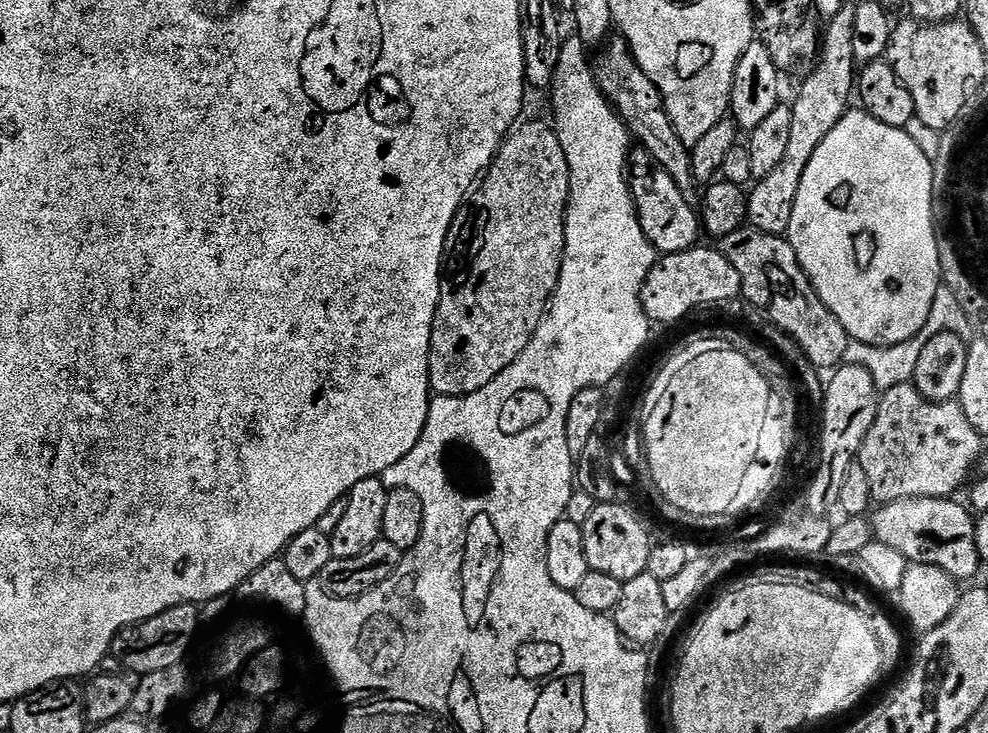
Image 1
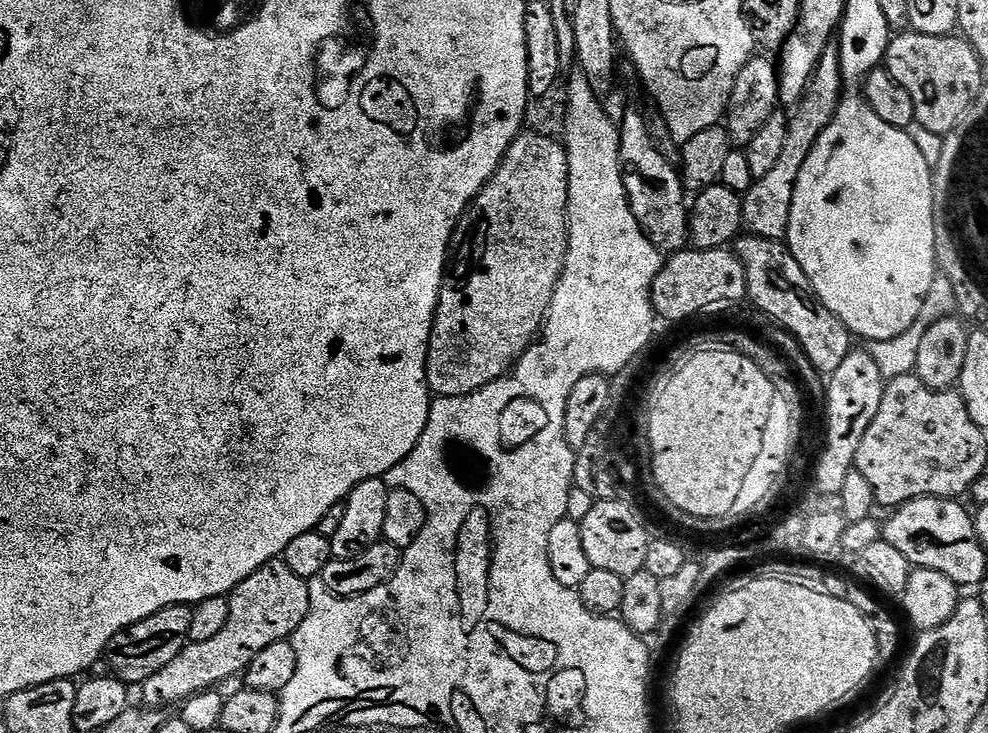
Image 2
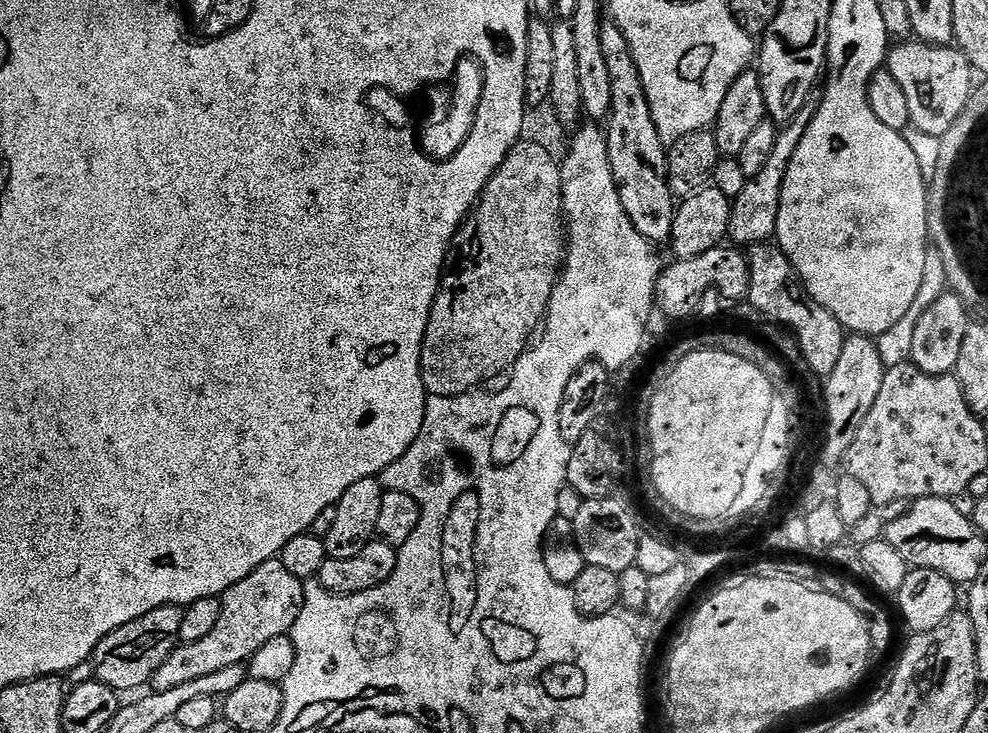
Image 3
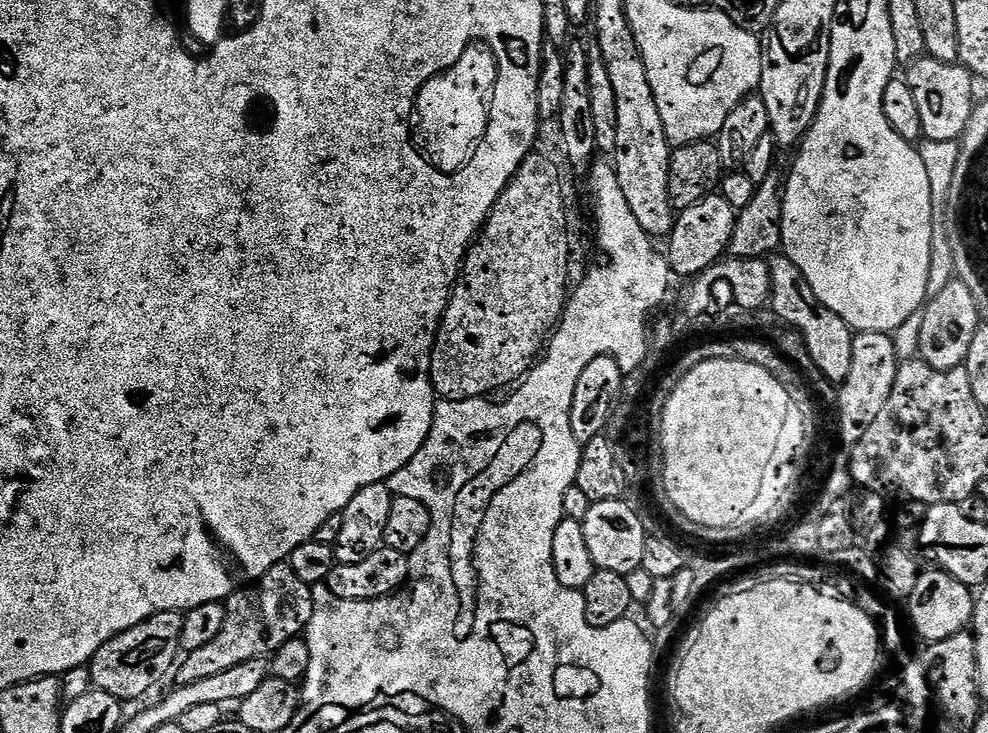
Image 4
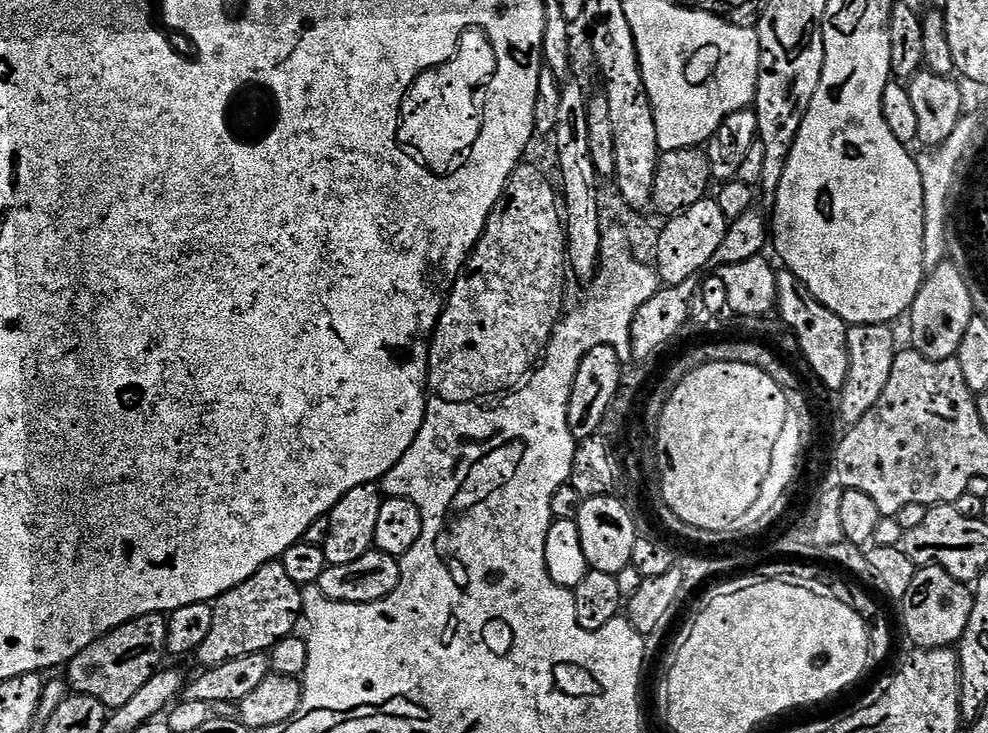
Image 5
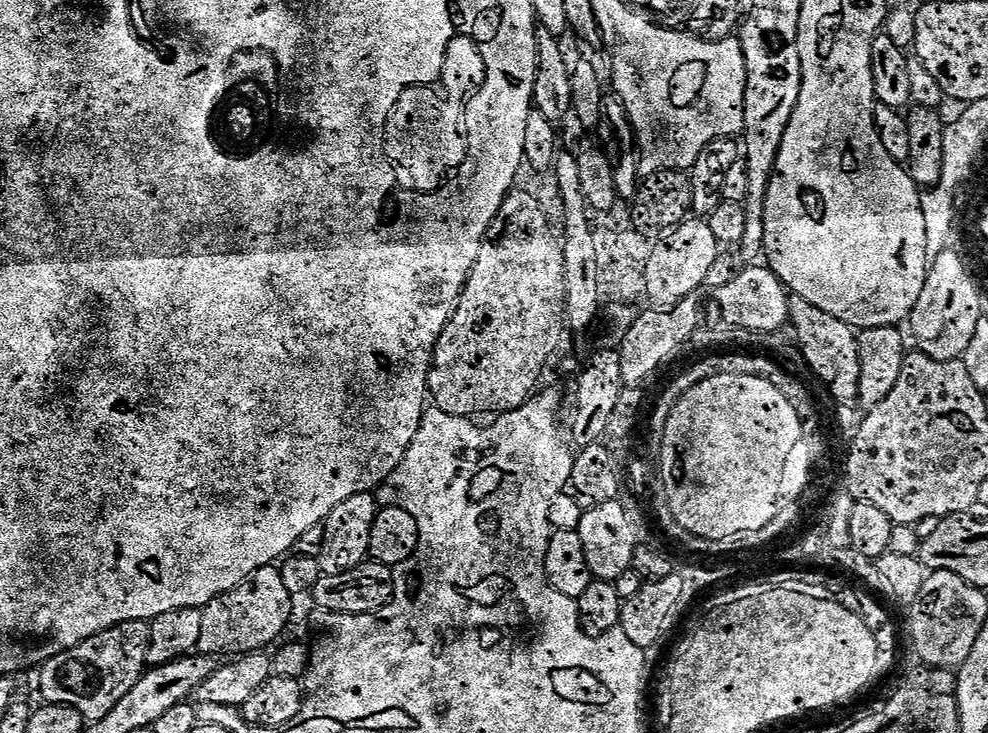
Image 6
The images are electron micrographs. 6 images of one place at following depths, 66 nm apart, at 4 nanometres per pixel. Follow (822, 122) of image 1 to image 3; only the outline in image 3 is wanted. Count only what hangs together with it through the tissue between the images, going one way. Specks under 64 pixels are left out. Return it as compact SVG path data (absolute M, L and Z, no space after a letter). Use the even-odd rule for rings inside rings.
M792 124L778 132L772 154L757 177L749 179L738 198L735 197L731 214L729 239L740 248L749 248L756 244L769 243L776 235L778 212L781 209L781 192L785 176L792 165L793 156L804 138L805 127Z

